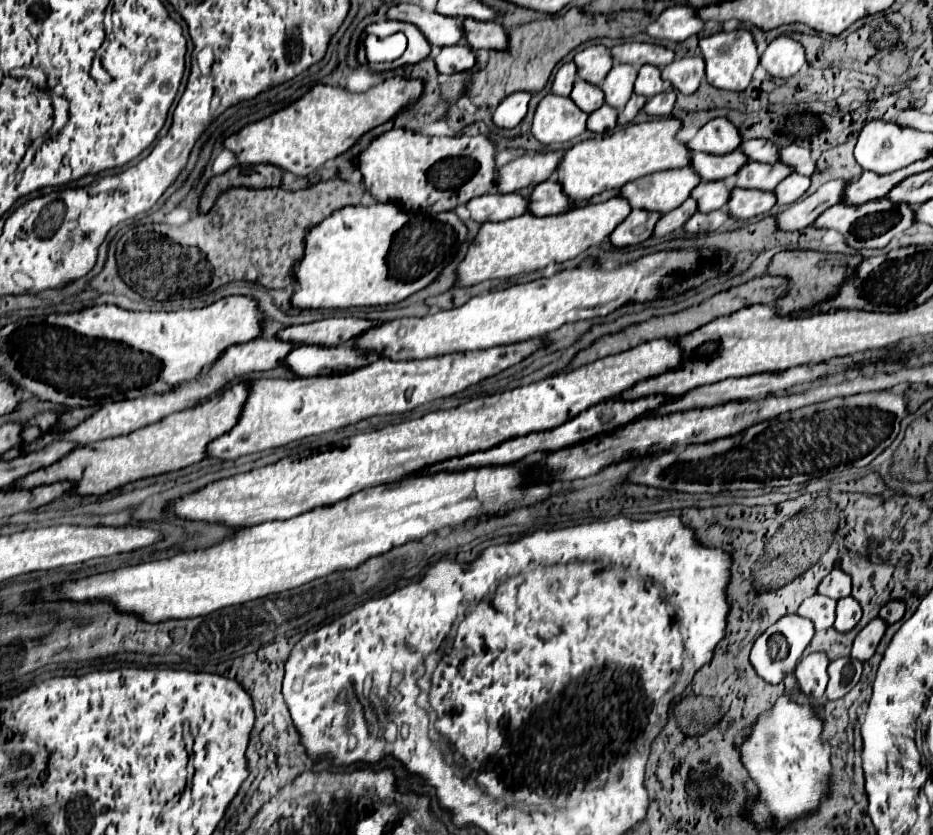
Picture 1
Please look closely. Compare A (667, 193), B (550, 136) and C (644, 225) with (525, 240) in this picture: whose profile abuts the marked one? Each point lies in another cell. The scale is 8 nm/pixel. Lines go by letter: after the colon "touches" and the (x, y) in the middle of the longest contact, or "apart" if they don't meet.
A: touches (626, 201)
B: apart
C: touches (618, 224)

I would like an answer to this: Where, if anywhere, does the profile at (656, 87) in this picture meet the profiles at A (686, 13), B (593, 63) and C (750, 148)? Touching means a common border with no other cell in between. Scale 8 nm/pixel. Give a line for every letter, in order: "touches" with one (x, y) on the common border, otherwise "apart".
A: apart
B: apart
C: apart

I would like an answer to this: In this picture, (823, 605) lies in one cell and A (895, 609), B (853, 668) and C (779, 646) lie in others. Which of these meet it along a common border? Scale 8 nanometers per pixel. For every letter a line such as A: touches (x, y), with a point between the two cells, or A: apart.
A: apart
B: apart
C: touches (808, 619)

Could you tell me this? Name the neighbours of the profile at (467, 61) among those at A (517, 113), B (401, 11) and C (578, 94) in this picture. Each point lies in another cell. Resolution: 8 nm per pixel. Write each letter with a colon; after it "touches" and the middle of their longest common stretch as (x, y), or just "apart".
A: apart
B: touches (451, 45)
C: apart

